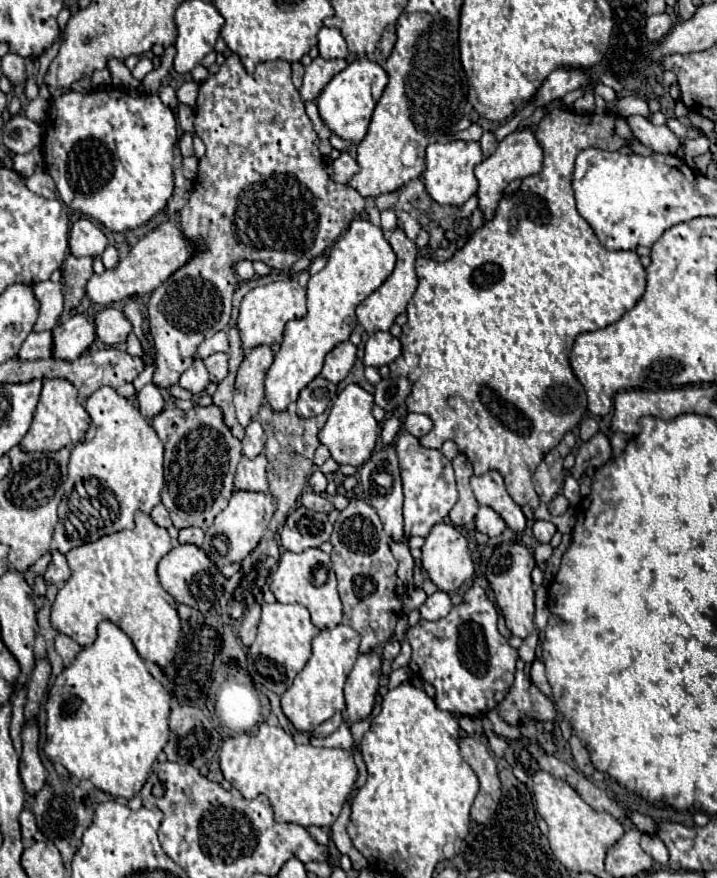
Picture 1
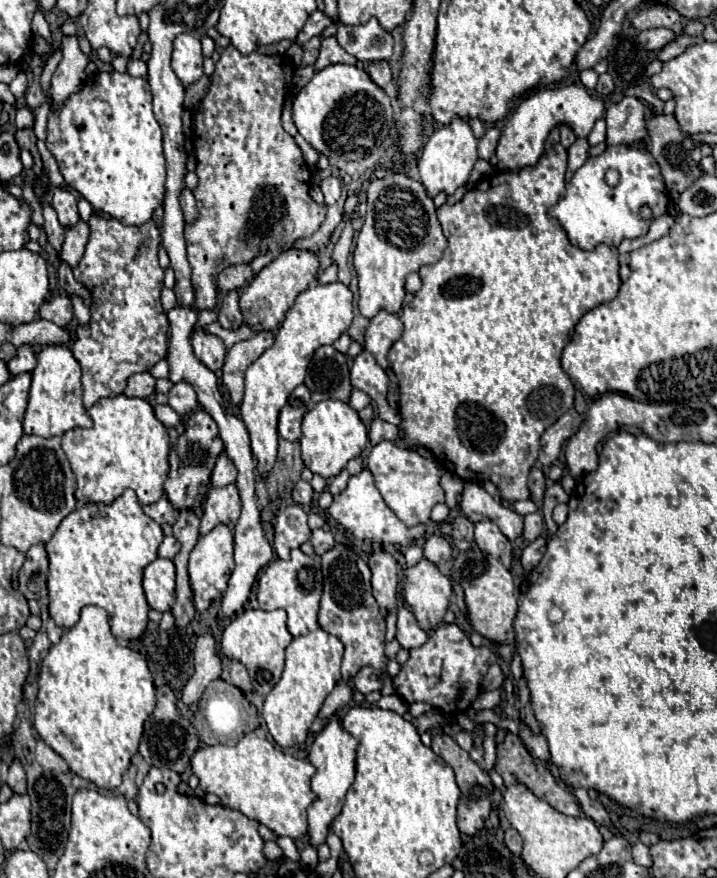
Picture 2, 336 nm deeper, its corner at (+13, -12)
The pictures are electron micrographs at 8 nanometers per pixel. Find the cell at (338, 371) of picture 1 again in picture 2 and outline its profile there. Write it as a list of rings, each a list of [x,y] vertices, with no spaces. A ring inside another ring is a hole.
[[[320,346],[308,366],[304,384],[310,392],[322,392],[328,398],[348,402],[348,396],[352,392],[348,358],[334,346]]]

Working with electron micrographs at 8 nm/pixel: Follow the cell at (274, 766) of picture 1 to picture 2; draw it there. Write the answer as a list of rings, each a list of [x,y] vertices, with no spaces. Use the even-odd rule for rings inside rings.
[[[250,732],[234,746],[202,746],[196,756],[192,756],[192,772],[198,776],[204,792],[216,794],[224,806],[258,820],[276,836],[290,836],[296,840],[308,834],[306,810],[318,798],[310,790],[310,778],[316,770],[308,760],[288,756],[270,740]]]

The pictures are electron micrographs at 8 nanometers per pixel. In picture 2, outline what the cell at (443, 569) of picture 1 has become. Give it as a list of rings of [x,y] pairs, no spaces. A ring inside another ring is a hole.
[[[422,558],[416,566],[406,568],[402,592],[406,604],[426,632],[432,632],[442,624],[450,604],[452,584],[436,564]]]

